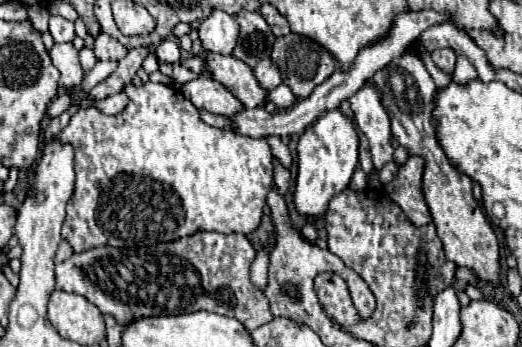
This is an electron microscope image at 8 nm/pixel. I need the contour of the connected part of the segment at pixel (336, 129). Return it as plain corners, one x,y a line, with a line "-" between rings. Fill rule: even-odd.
338,108
324,112
310,124
298,142
298,180
294,190
294,204
300,214
322,216
328,200
342,192
358,166
358,132
354,122
348,120

